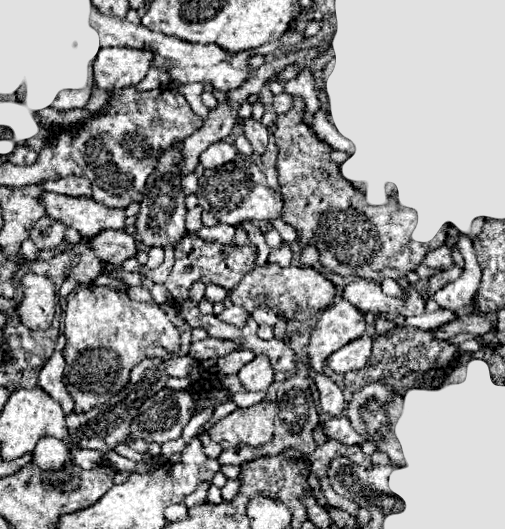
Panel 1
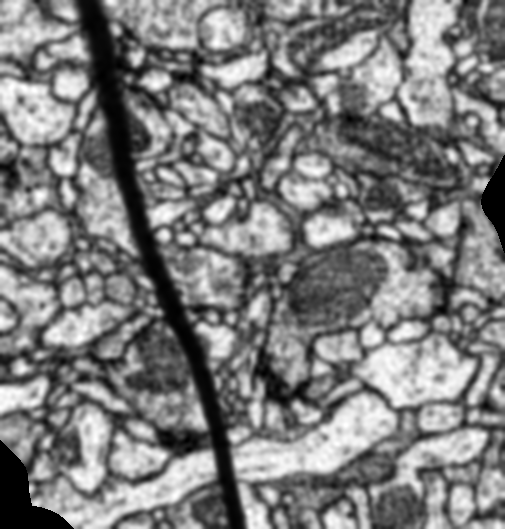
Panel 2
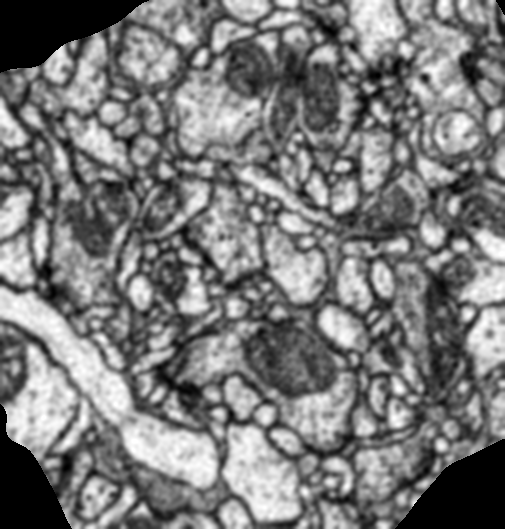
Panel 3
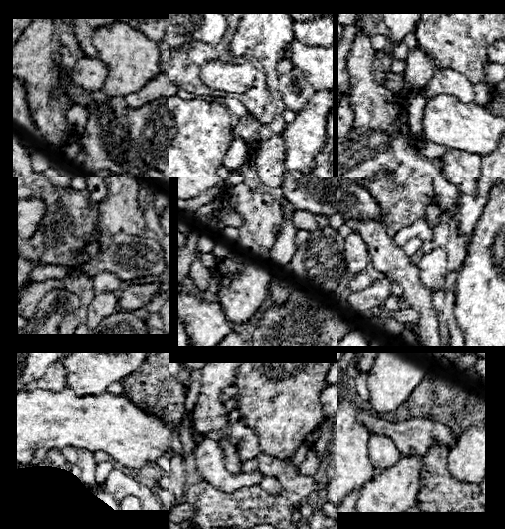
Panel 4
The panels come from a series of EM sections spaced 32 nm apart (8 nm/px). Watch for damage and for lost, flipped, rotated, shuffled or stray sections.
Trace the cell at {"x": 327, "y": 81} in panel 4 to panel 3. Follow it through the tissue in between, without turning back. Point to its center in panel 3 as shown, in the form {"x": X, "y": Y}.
{"x": 89, "y": 86}

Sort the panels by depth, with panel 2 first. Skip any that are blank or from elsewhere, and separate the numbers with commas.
2, 3, 1, 4

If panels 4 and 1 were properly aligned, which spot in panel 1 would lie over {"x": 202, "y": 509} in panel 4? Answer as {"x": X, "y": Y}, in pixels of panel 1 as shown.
{"x": 501, "y": 295}

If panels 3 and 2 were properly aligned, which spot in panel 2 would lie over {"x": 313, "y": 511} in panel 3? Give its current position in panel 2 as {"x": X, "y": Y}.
{"x": 485, "y": 346}

